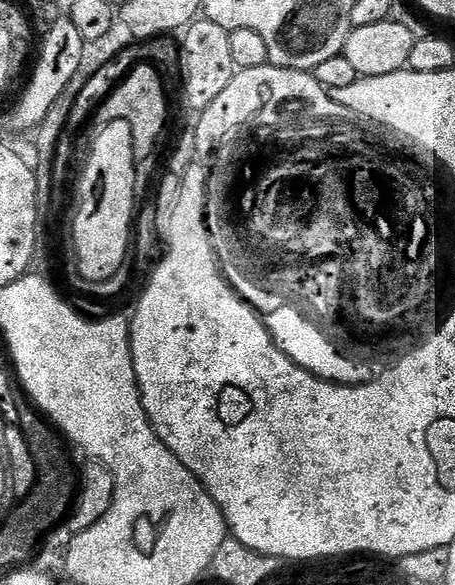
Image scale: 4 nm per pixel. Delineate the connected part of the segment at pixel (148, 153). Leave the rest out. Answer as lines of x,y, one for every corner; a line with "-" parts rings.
140,63
114,89
110,90
109,96
106,98
108,101
100,109
98,106
93,121
96,121
96,126
99,127
114,121
129,123
129,127
133,131
133,155
136,162
143,163
154,155
155,144
158,143
159,136
162,135
163,128
167,125
166,95
168,96
159,71
152,65

